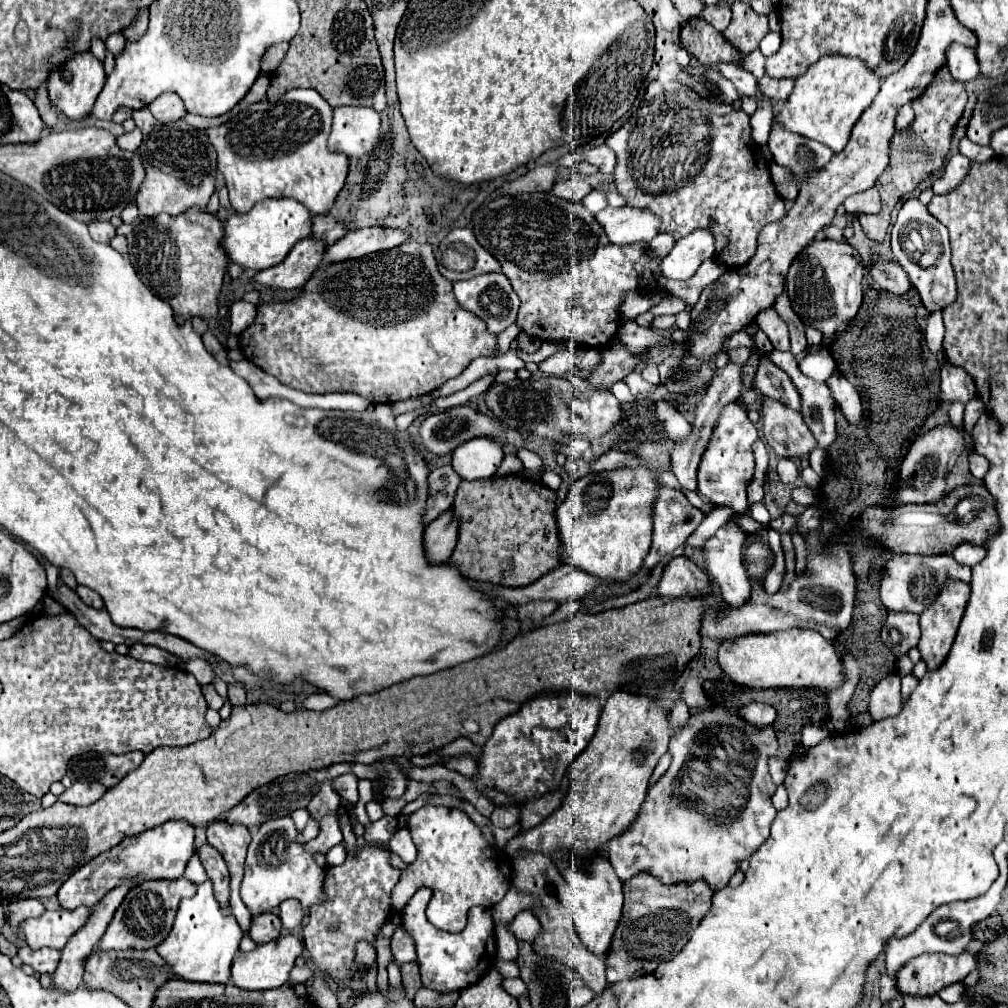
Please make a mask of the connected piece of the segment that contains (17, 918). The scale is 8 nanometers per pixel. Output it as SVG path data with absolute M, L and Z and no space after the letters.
M17 900L9 904L9 920L13 924L23 922L27 918L37 918L45 912L45 906L41 904L41 900Z

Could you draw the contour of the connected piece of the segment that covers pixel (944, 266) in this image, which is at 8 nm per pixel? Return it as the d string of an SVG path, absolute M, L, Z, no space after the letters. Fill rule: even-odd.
M911 198L899 210L899 216L891 230L891 250L893 258L909 274L911 284L919 290L923 306L927 310L943 310L945 306L951 306L955 302L957 286L951 268L951 248L947 228L939 220L935 220L919 200Z

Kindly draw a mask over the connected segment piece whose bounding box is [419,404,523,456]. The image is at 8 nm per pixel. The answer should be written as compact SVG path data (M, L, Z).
M465 404L443 410L443 412L437 412L437 414L429 414L419 426L419 436L421 436L421 444L427 448L427 452L437 454L437 456L451 454L457 446L461 446L461 444L465 444L465 442L469 442L469 440L473 440L477 436L493 438L493 440L499 440L499 442L509 442L509 444L513 444L517 448L523 444L523 436L517 430L505 428L495 418L491 418L487 414L481 414L479 410L475 410L471 406L465 406Z

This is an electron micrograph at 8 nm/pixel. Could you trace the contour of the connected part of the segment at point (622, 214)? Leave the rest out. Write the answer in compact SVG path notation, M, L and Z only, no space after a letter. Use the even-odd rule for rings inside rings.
M605 208L597 216L599 224L605 228L613 244L631 244L637 240L651 242L659 234L661 218L645 208Z

